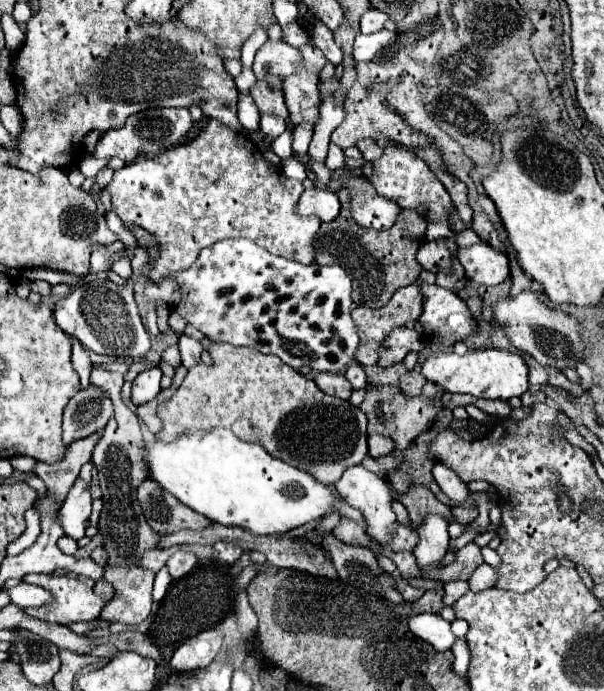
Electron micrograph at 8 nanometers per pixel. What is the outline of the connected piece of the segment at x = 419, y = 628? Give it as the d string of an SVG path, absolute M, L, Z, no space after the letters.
M410 614L406 618L406 624L410 628L410 632L414 632L418 638L426 640L428 644L432 644L436 650L444 652L450 650L456 636L450 628L450 622L446 622L440 614Z

